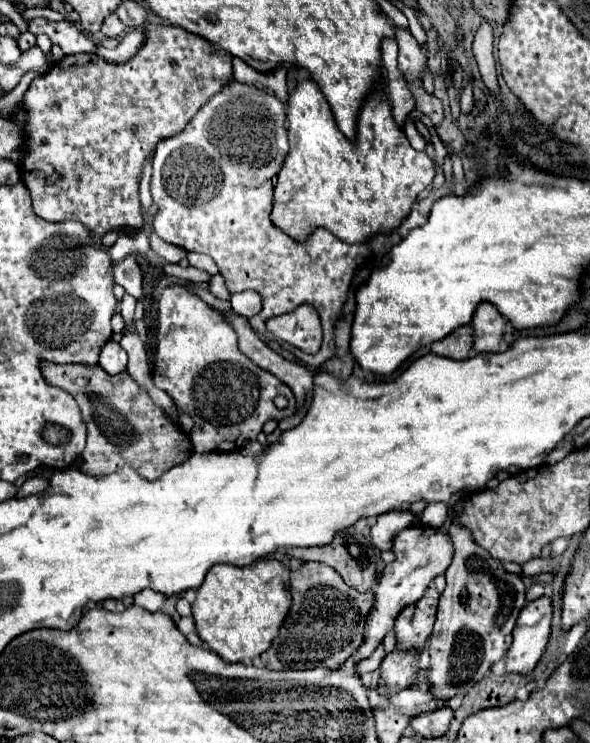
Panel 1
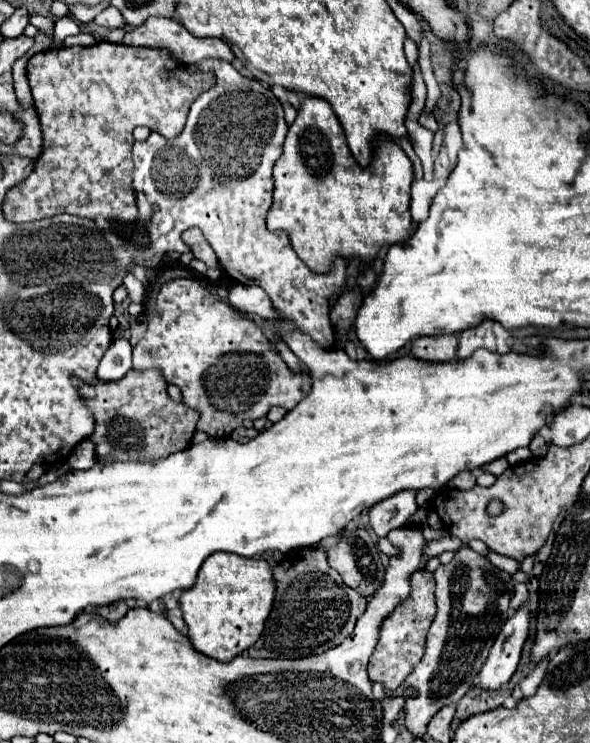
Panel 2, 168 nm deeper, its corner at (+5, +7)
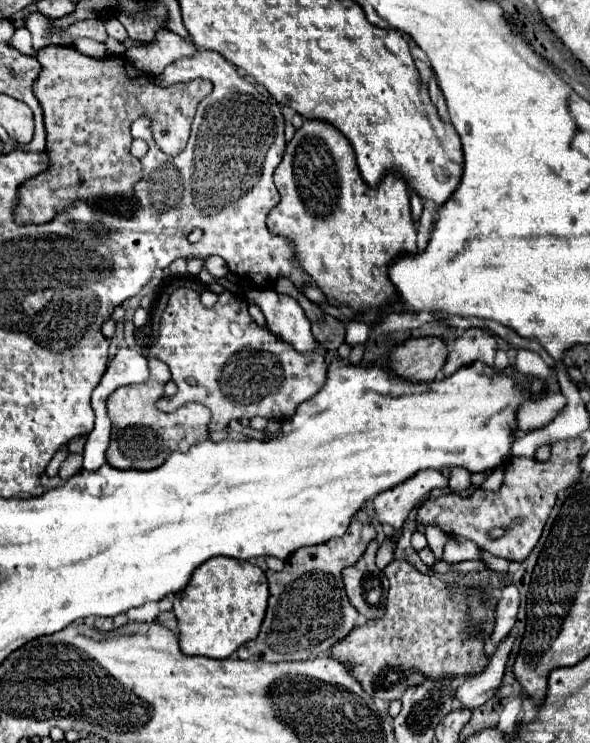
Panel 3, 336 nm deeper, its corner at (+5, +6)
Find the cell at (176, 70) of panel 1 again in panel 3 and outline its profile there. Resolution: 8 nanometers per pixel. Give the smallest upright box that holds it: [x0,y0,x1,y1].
[14,46,212,224]

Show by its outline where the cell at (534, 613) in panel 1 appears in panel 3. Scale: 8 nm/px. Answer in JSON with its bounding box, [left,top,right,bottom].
[456,636,514,710]

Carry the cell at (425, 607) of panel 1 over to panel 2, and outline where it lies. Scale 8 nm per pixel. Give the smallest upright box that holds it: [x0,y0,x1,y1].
[368,571,436,691]

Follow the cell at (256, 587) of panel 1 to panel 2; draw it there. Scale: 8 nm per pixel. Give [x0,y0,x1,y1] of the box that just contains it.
[180,553,274,661]

